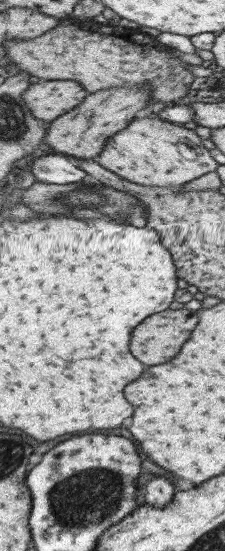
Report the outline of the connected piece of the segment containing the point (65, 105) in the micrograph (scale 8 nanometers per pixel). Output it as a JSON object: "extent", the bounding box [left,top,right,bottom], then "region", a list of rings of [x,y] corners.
{"extent":[22,80,86,124],"region":[[[41,80],[22,94],[31,115],[48,124],[65,111],[77,107],[86,96],[85,89],[70,80]]]}

